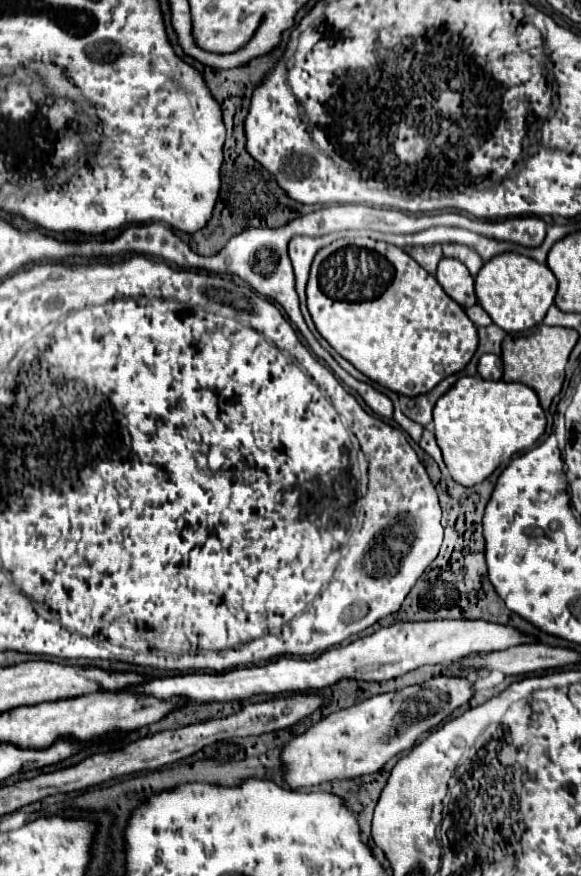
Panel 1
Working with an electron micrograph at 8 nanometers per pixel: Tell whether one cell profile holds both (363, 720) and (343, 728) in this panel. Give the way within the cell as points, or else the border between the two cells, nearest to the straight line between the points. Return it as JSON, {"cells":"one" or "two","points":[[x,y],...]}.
{"cells":"one","points":[[350,720]]}

